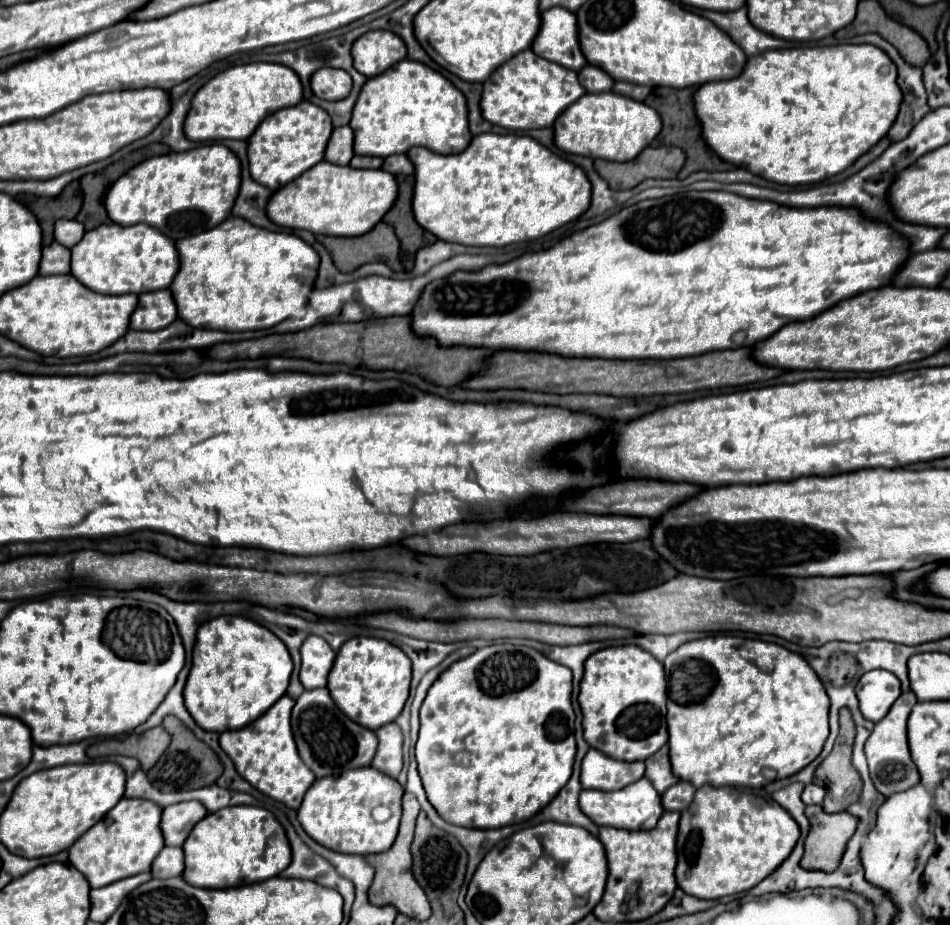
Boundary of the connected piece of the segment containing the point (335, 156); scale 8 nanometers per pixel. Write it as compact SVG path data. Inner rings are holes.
M350 126L334 128L332 140L328 142L326 148L326 160L332 164L348 166L354 156L354 132Z

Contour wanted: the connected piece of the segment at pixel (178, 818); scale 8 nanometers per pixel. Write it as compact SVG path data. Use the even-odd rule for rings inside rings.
M188 800L188 802L178 802L172 806L166 806L164 814L162 814L162 824L160 824L166 846L182 846L186 842L190 830L206 814L208 814L208 810L198 800L196 802Z

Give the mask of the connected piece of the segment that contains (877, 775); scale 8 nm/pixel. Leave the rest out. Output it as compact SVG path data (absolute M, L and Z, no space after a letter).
M902 692L900 698L896 700L896 704L892 704L890 712L880 722L876 722L870 738L866 740L866 758L868 758L872 782L874 782L876 790L882 792L886 798L896 794L896 792L904 792L904 790L916 786L918 780L920 780L918 768L912 762L908 740L906 740L908 738L906 736L906 732L908 732L906 722L908 722L908 716L910 716L912 708L916 706L916 702L918 700L912 692Z

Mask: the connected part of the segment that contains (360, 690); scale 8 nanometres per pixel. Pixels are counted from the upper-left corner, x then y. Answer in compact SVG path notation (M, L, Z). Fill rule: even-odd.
M352 638L342 644L328 674L328 690L336 706L364 728L376 730L394 722L410 690L410 658L394 644L380 638Z

